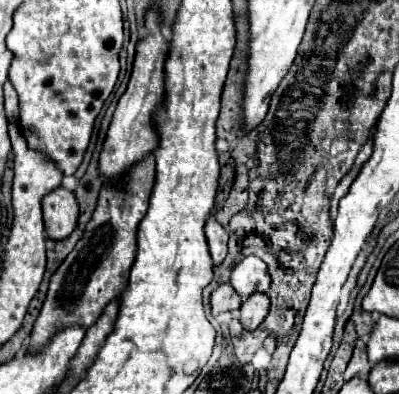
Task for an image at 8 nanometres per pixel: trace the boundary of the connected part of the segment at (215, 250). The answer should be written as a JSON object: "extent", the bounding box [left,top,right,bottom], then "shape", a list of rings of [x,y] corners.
{"extent":[205,216,229,264],"shape":[[[211,216],[205,224],[205,238],[207,238],[207,244],[209,244],[209,254],[213,258],[215,264],[221,264],[227,256],[227,240],[229,240],[229,234],[227,230]]]}

